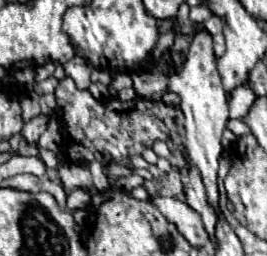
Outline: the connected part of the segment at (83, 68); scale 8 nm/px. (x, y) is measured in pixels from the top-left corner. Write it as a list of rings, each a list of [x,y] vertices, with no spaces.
[[[75,56],[75,58],[69,60],[63,68],[65,68],[67,76],[71,76],[71,78],[75,80],[75,86],[77,86],[79,90],[85,90],[85,88],[91,84],[91,80],[89,80],[91,66],[89,66],[89,62],[85,62],[85,58]]]

